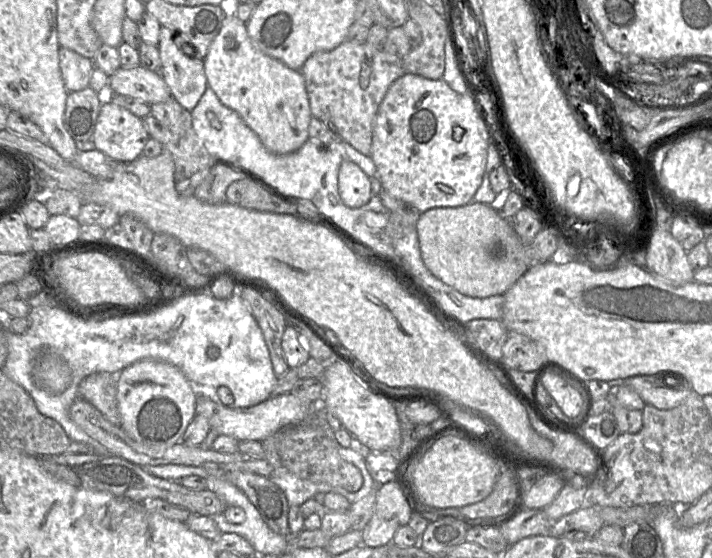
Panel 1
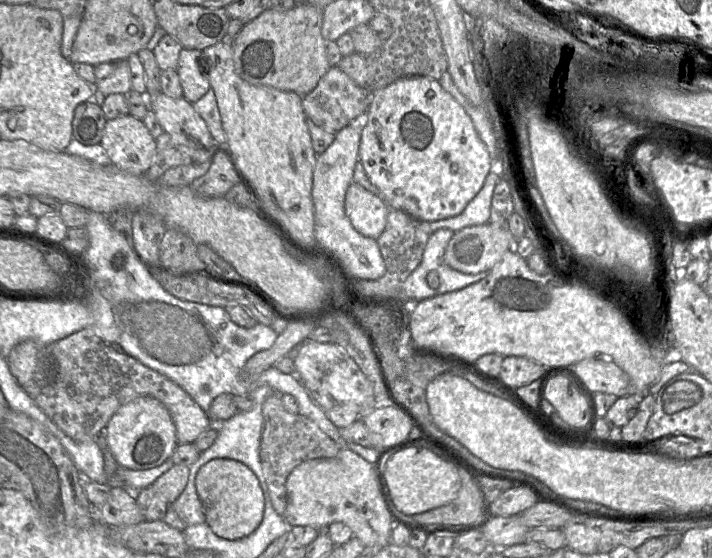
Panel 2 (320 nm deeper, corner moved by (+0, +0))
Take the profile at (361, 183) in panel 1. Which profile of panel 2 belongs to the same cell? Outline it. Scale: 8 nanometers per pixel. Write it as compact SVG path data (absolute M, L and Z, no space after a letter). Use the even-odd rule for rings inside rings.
M352 182L345 195L345 213L354 229L377 240L385 229L389 207L375 195Z

